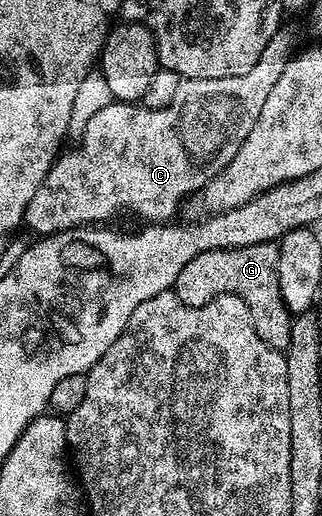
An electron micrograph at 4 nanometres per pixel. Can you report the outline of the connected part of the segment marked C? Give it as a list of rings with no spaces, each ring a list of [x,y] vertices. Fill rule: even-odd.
[[[285,28],[279,29],[275,32],[275,36],[271,36],[271,40],[267,40],[267,48],[263,48],[263,56],[259,56],[259,60],[255,60],[255,68],[251,68],[251,72],[243,72],[243,76],[223,76],[219,80],[184,79],[175,92],[175,100],[171,100],[171,104],[167,104],[167,108],[152,110],[135,102],[111,101],[105,108],[91,117],[91,120],[88,120],[85,131],[82,132],[76,143],[78,144],[77,151],[66,149],[53,163],[53,167],[47,172],[43,184],[39,184],[35,196],[31,196],[31,204],[27,204],[24,225],[30,226],[35,232],[34,235],[44,236],[57,234],[61,230],[75,230],[82,224],[105,224],[108,223],[105,222],[108,218],[113,218],[116,214],[134,214],[137,218],[145,218],[141,220],[149,224],[165,224],[176,219],[173,217],[176,216],[181,201],[191,197],[193,193],[196,195],[198,192],[204,191],[205,185],[219,172],[223,172],[227,168],[227,164],[231,164],[235,152],[239,152],[239,148],[243,148],[243,140],[247,140],[247,136],[251,136],[251,128],[255,128],[255,120],[259,120],[259,112],[263,112],[263,104],[267,101],[267,96],[271,96],[271,88],[275,88],[279,76],[283,76],[283,68],[287,68],[289,59],[295,53],[293,38],[287,30]]]

